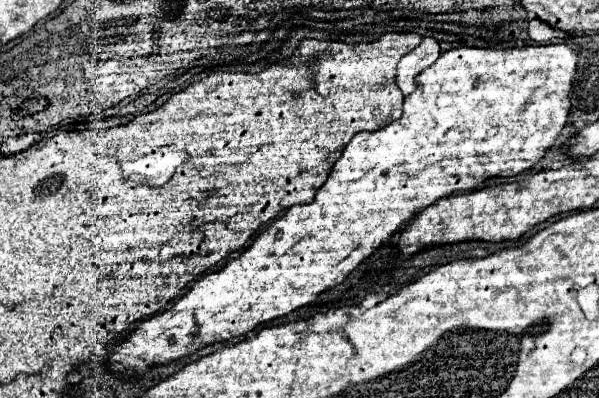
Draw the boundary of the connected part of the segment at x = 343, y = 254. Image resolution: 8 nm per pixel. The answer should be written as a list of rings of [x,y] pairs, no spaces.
[[[566,43],[506,51],[460,47],[442,53],[434,65],[416,77],[418,87],[404,99],[404,115],[398,121],[376,133],[358,133],[346,145],[312,203],[292,205],[238,259],[200,277],[170,309],[142,321],[106,355],[106,369],[122,377],[144,375],[150,367],[166,365],[196,353],[200,347],[246,335],[260,323],[310,305],[320,293],[340,285],[414,213],[456,191],[474,191],[490,177],[512,177],[532,169],[566,125],[570,111],[568,93],[576,65],[578,51]]]

